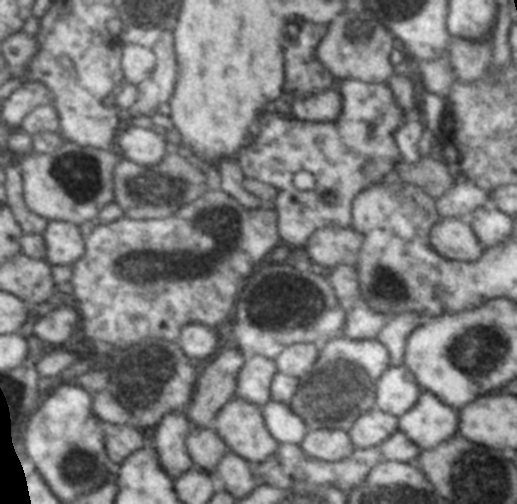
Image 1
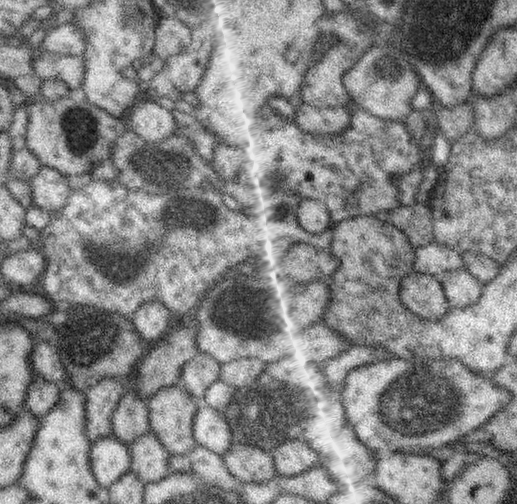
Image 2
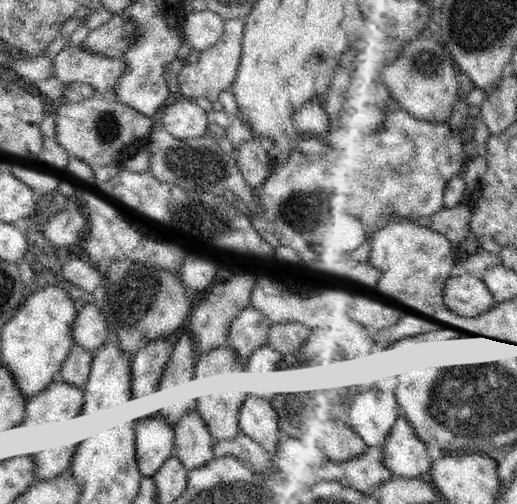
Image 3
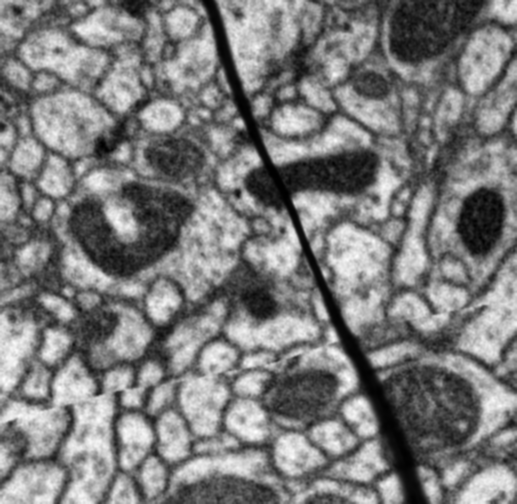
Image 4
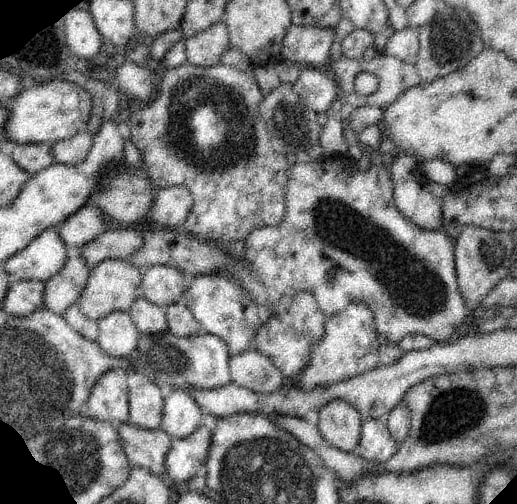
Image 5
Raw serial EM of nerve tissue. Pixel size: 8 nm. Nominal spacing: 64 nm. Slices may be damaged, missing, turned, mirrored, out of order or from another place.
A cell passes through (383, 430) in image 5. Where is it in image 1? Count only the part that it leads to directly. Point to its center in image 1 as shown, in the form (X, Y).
(493, 227)

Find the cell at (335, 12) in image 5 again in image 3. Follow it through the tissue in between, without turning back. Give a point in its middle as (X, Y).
(73, 65)

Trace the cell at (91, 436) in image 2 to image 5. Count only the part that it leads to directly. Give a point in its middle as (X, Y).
(87, 224)

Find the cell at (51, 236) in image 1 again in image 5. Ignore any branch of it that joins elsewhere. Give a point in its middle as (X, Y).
(205, 50)

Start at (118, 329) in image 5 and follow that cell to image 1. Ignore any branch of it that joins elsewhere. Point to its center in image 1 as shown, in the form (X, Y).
(282, 421)

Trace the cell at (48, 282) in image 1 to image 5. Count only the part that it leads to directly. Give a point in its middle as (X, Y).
(155, 13)

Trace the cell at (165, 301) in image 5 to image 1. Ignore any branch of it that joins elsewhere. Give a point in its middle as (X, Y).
(253, 385)

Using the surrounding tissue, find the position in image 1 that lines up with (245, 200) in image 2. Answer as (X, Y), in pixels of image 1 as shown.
(254, 194)

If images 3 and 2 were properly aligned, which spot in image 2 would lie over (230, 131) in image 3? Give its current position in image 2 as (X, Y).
(201, 130)

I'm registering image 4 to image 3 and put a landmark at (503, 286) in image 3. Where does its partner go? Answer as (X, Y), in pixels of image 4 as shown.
(441, 303)

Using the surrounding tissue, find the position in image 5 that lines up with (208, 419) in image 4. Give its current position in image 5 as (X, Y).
(94, 303)

